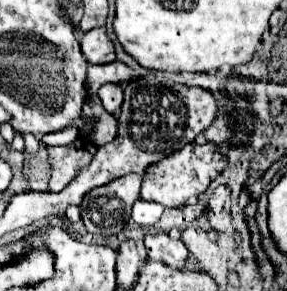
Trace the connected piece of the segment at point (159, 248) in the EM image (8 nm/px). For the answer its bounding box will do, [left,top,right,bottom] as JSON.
[145,231,191,269]

